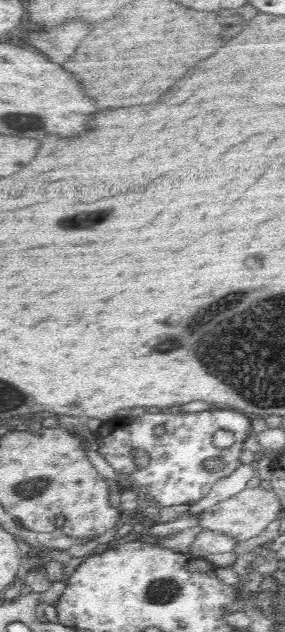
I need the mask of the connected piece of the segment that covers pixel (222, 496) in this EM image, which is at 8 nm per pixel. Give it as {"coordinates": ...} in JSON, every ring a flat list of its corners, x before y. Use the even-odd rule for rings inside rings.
{"coordinates":[[255,464,240,465,232,475,220,479,211,487,206,497,195,501,189,505,188,514,196,515,202,513,205,509,220,503,220,501,228,499,236,493,240,493,253,477,257,476]]}

